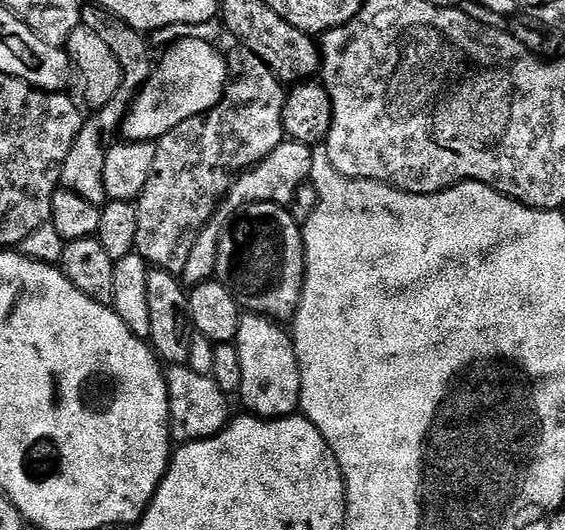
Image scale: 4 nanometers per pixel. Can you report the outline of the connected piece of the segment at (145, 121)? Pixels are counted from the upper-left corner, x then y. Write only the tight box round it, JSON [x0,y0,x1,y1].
[120,36,230,143]

